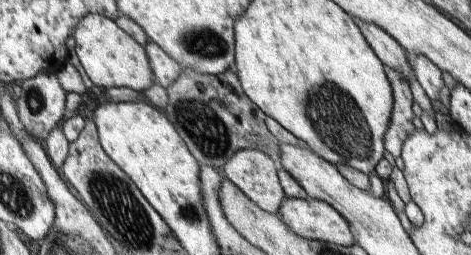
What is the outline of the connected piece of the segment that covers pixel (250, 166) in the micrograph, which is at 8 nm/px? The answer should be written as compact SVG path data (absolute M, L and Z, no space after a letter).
M245 149L237 151L230 162L225 163L225 177L237 188L240 188L259 208L276 214L285 197L284 187L280 183L279 168L271 156L257 149Z

